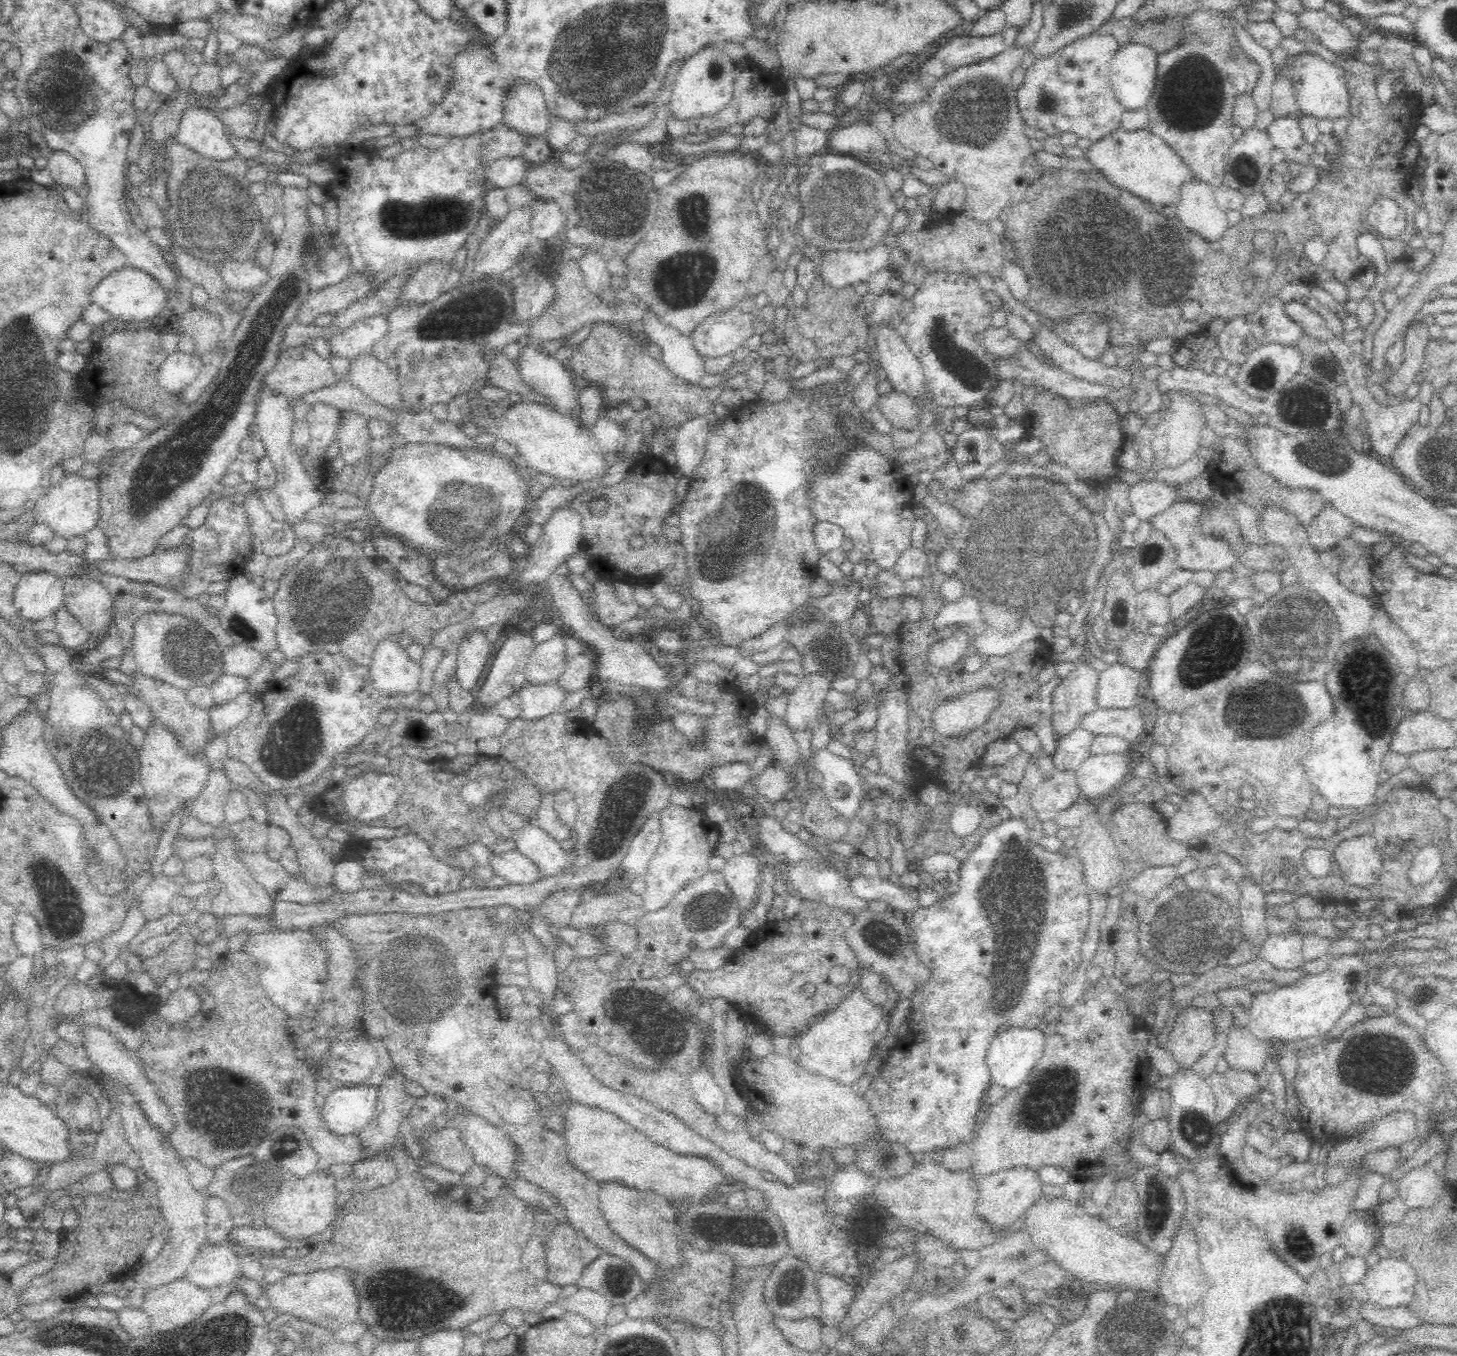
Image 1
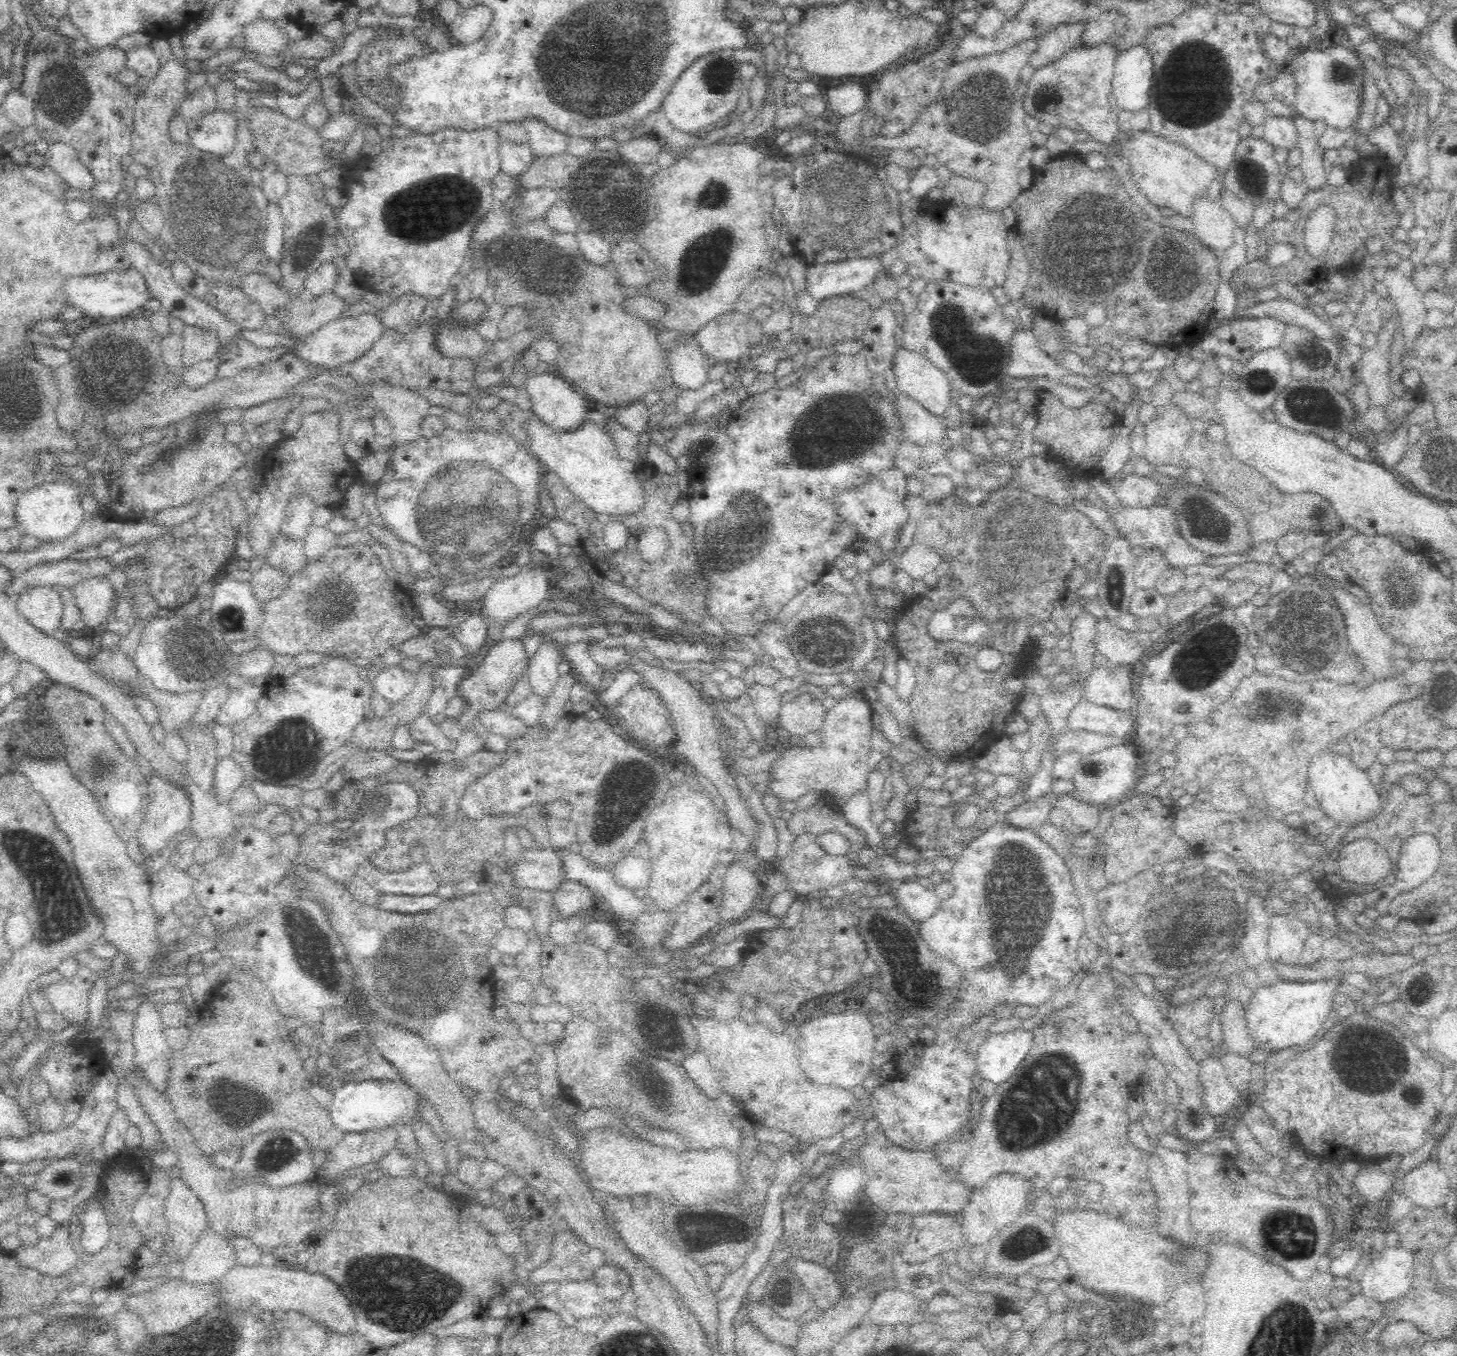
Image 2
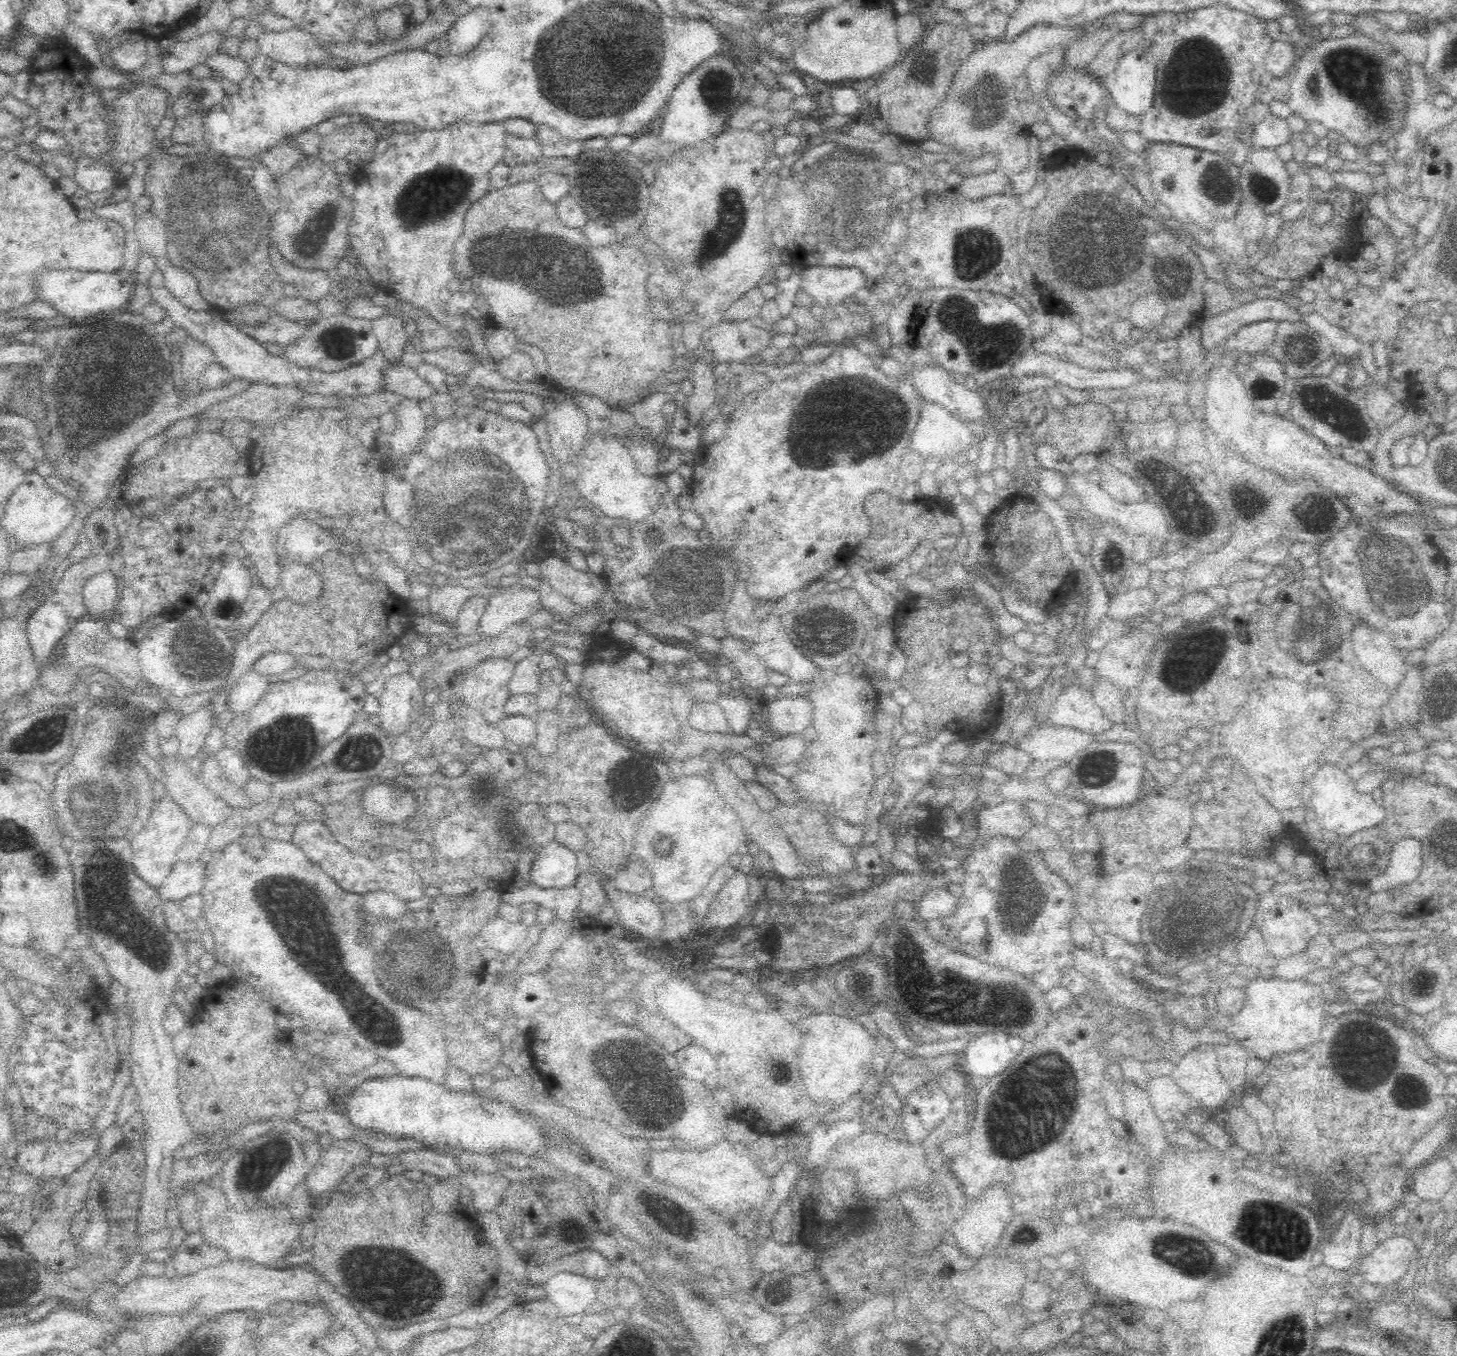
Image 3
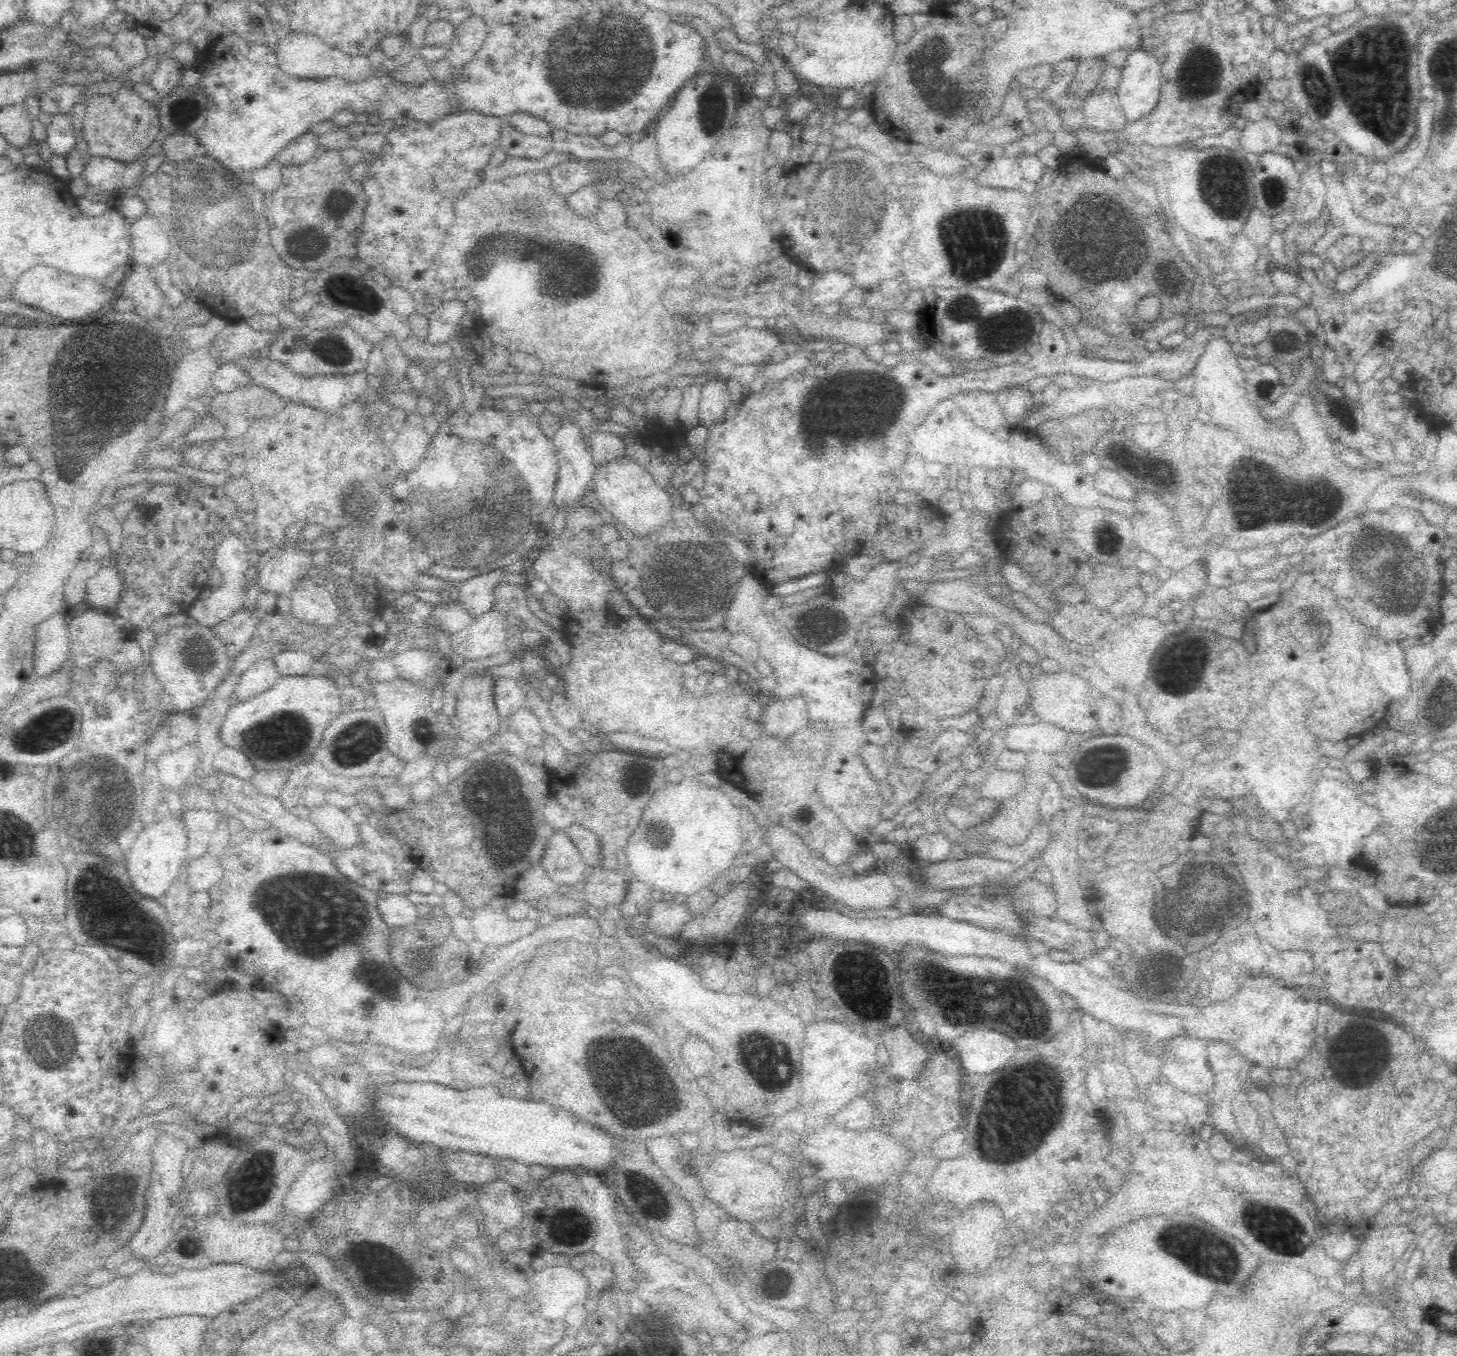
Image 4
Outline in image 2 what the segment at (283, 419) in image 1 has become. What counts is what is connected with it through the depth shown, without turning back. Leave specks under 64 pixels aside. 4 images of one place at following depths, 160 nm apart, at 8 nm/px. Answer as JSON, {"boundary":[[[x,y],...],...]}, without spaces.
{"boundary":[[[296,497],[286,508],[286,526],[282,526],[282,534],[288,540],[304,541],[308,530],[312,528],[312,512],[317,506],[307,497]]]}

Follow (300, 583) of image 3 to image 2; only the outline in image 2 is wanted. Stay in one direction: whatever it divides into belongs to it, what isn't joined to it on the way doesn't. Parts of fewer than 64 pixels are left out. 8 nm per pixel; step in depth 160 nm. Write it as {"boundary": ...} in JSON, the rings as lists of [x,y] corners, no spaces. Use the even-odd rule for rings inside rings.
{"boundary":[[[279,532],[278,540],[274,542],[274,548],[270,552],[269,562],[284,576],[292,578],[298,572],[304,572],[307,560],[304,554],[306,548],[303,541],[288,540],[288,538],[284,538],[282,532]],[[296,568],[300,568],[300,570],[296,570]]]}

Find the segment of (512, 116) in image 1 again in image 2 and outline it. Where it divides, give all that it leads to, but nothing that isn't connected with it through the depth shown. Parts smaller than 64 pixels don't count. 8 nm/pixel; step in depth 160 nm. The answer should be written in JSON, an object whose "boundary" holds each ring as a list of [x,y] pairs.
{"boundary":[[[528,118],[520,122],[524,125],[527,140],[536,157],[558,156],[568,150],[566,135],[550,128],[548,124],[537,118]]]}

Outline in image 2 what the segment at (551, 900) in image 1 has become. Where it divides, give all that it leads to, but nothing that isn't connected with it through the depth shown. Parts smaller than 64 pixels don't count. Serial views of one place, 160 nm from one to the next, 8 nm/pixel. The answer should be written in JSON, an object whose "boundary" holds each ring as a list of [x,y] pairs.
{"boundary":[[[564,880],[554,896],[554,906],[559,909],[561,918],[575,917],[582,910],[590,910],[592,906],[596,906],[597,900],[588,887],[570,880]]]}

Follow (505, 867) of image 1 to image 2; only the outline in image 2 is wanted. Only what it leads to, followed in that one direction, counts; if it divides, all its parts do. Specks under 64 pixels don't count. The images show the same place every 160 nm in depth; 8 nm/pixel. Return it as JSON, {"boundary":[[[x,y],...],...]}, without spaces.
{"boundary":[[[552,846],[546,847],[546,850],[525,848],[522,860],[514,866],[516,870],[510,870],[509,874],[518,887],[554,894],[564,881],[562,856]]]}

